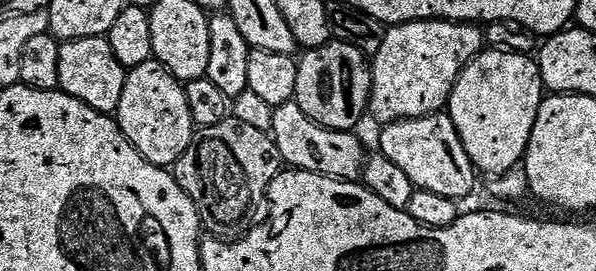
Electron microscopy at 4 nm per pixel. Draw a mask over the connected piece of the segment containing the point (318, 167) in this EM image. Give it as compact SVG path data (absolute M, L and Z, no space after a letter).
M294 102L274 109L269 133L274 140L282 163L300 172L312 172L327 176L330 180L358 181L363 175L365 151L363 144L355 137L354 131L338 132L332 128L322 128L315 124L301 106Z

